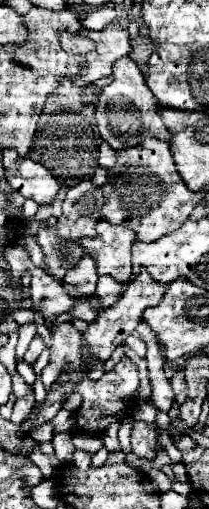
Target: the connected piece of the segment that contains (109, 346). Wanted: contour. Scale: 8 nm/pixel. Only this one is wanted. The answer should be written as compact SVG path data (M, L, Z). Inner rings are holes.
M140 270L140 274L138 274L132 282L128 282L128 286L126 286L126 290L124 290L120 302L116 302L114 306L106 308L106 310L96 318L96 322L88 326L88 330L84 332L84 340L86 340L86 344L92 348L92 354L94 354L100 362L106 362L106 360L110 358L110 354L114 352L114 348L116 348L118 344L122 344L122 342L134 332L136 324L138 324L140 318L142 318L142 312L144 312L148 306L156 306L156 304L164 298L166 286L168 286L168 284L162 284L162 282L152 280L146 270Z

